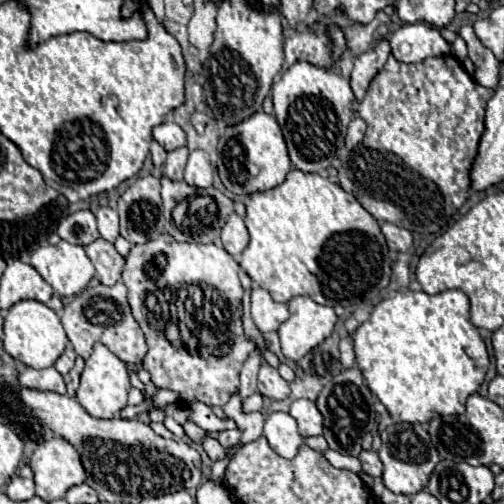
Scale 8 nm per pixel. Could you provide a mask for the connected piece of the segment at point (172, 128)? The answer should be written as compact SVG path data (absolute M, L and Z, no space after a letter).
M164 122L164 124L156 126L152 136L168 152L176 150L180 146L186 146L186 132L178 124L174 124L174 122Z

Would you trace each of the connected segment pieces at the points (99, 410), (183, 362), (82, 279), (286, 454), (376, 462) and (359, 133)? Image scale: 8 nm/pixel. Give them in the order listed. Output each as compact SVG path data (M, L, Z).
M96 344L94 352L86 360L84 372L80 376L76 400L94 418L116 418L116 416L120 416L120 410L126 406L128 390L130 390L130 380L128 380L124 362L118 356L114 356L104 344Z
M162 234L160 238L156 238L152 242L132 246L132 250L126 258L126 266L124 266L124 272L122 272L122 282L128 288L128 302L130 302L132 314L136 318L136 322L140 324L140 328L146 336L146 344L148 344L148 352L142 360L142 368L150 372L150 380L158 388L166 388L166 390L176 392L178 402L182 406L188 406L192 402L204 402L208 406L224 406L230 400L230 396L236 394L236 390L238 390L238 376L240 376L240 370L242 370L242 364L246 362L246 358L256 348L260 350L260 354L264 354L264 350L266 350L266 346L260 346L256 340L252 340L244 334L244 326L242 326L242 294L244 294L244 290L242 290L242 284L238 280L238 268L240 268L238 262L222 246L216 246L216 244L188 244L188 242L180 244L168 234Z
M42 239L36 244L30 266L60 296L80 294L94 276L94 266L82 246L59 242L56 246Z
M272 412L266 416L264 436L282 458L294 458L304 444L304 438L296 430L296 420L286 412Z
M362 450L360 452L360 462L362 462L362 468L364 468L364 472L368 474L368 476L372 476L372 478L380 478L382 476L382 470L384 470L384 464L380 462L380 458L378 458L378 454L376 452L372 452L372 450Z
M356 116L356 118L350 122L350 126L348 126L346 148L352 150L356 144L360 144L362 138L364 138L364 134L366 134L366 122L364 122L360 116Z

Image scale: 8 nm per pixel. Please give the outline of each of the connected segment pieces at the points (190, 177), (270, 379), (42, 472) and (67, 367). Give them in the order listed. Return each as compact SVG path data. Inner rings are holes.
M194 150L188 156L184 182L194 188L208 188L212 186L212 164L208 160L208 154L204 150Z
M262 364L260 366L260 374L258 374L258 390L262 396L270 398L270 400L286 400L290 396L290 386L288 382L278 374L276 368L272 368L270 364Z
M60 436L40 444L30 458L30 466L34 470L36 496L44 498L46 502L64 498L70 486L86 480L78 450Z
M68 346L66 352L56 360L54 368L56 368L62 376L66 376L66 374L72 370L72 366L74 366L74 358L76 358L76 352L72 350L72 346Z

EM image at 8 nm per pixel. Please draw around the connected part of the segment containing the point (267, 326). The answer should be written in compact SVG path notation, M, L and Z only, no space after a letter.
M264 288L252 290L252 320L260 332L278 330L278 326L288 318L288 306L278 304Z

